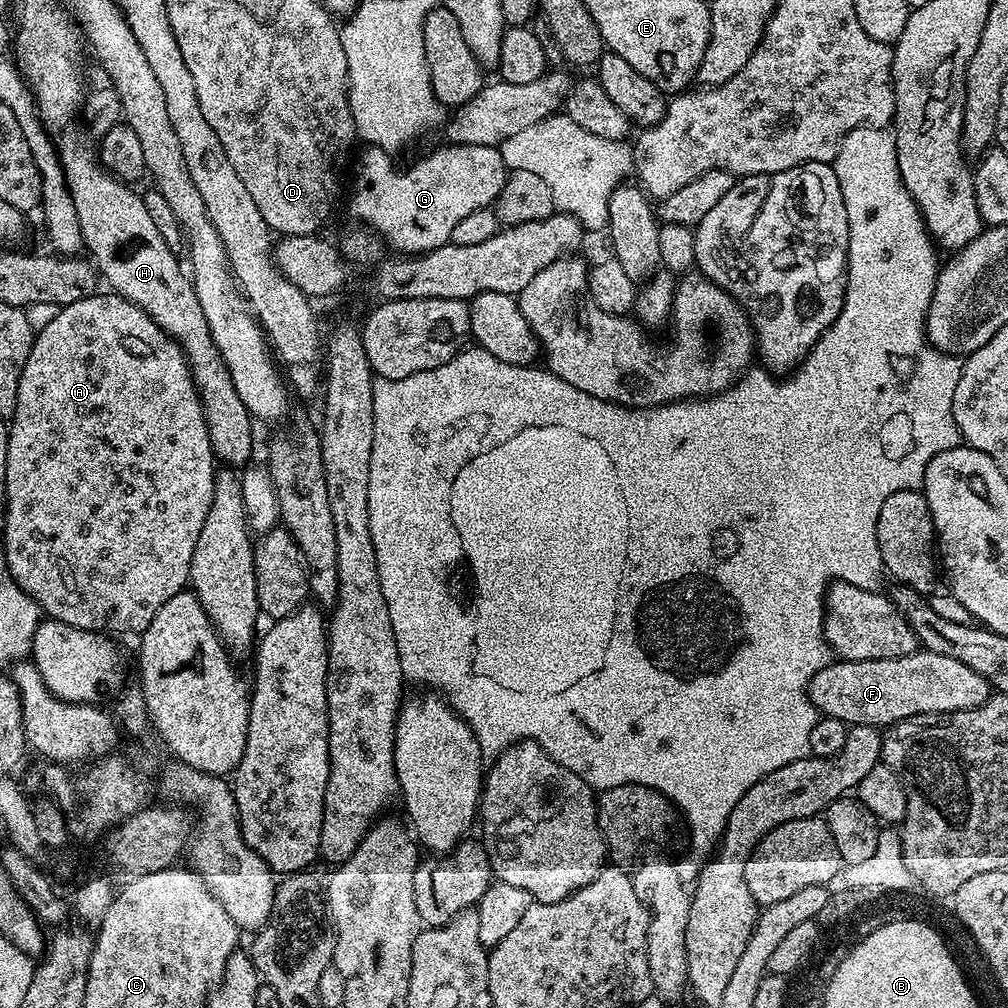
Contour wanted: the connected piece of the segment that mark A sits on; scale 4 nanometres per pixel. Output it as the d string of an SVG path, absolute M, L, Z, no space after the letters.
M107 295L87 296L78 302L63 305L56 311L54 318L50 318L50 322L43 324L39 331L35 333L32 349L26 358L26 366L22 366L22 378L18 382L18 406L14 410L8 429L6 482L2 485L2 492L4 492L4 548L2 548L2 554L6 558L8 569L16 585L27 596L34 598L34 602L40 605L41 613L45 617L61 620L70 626L90 630L91 632L105 634L136 632L135 634L143 634L148 629L148 624L154 618L154 614L158 614L158 610L162 610L162 606L166 606L166 602L170 602L170 598L174 598L174 594L185 591L186 585L189 583L188 575L190 574L190 562L194 558L194 546L198 546L198 534L202 534L202 522L206 522L206 514L210 514L210 502L214 498L214 478L218 471L218 461L212 451L210 434L204 417L204 406L200 402L200 392L196 389L196 384L192 380L192 369L189 368L188 359L184 357L180 345L160 329L154 318L146 310L137 306L134 302L130 302L125 296Z

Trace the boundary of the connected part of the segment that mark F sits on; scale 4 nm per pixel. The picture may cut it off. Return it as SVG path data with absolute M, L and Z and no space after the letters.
M917 650L898 658L837 659L818 670L808 685L808 696L817 713L849 726L891 726L906 717L926 713L965 712L984 704L991 695L991 685L976 670L956 658L927 650Z

